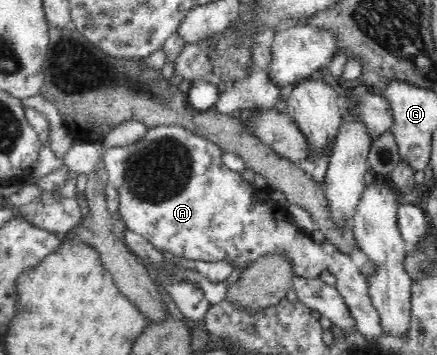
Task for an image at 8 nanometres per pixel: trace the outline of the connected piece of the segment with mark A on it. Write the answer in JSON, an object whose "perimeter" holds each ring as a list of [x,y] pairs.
{"perimeter":[[[162,125],[149,128],[148,134],[128,146],[104,148],[101,162],[108,173],[109,182],[116,187],[120,202],[118,216],[127,229],[142,235],[152,247],[172,253],[174,257],[210,264],[230,262],[233,269],[245,270],[264,256],[284,256],[292,265],[294,277],[316,278],[322,270],[329,270],[337,278],[337,291],[342,295],[346,307],[354,317],[355,328],[366,338],[378,338],[382,334],[381,318],[372,304],[366,277],[350,256],[343,254],[337,246],[327,242],[318,244],[304,234],[289,219],[288,211],[272,199],[272,190],[248,184],[239,172],[230,170],[222,162],[223,150],[214,141],[190,132],[180,126]]]}

